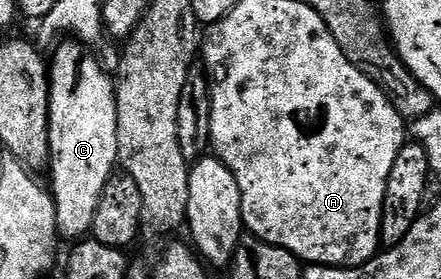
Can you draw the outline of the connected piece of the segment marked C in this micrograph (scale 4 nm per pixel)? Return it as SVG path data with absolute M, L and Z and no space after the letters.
M71 41L73 43L56 44L57 52L54 53L53 59L51 55L51 66L49 67L49 157L51 160L51 172L53 171L53 187L51 186L51 194L53 204L57 210L57 230L60 238L80 240L82 237L88 236L93 229L95 221L95 209L99 209L99 197L103 193L103 189L109 184L115 172L118 170L117 161L117 92L115 90L114 80L88 55L86 44L80 41Z

